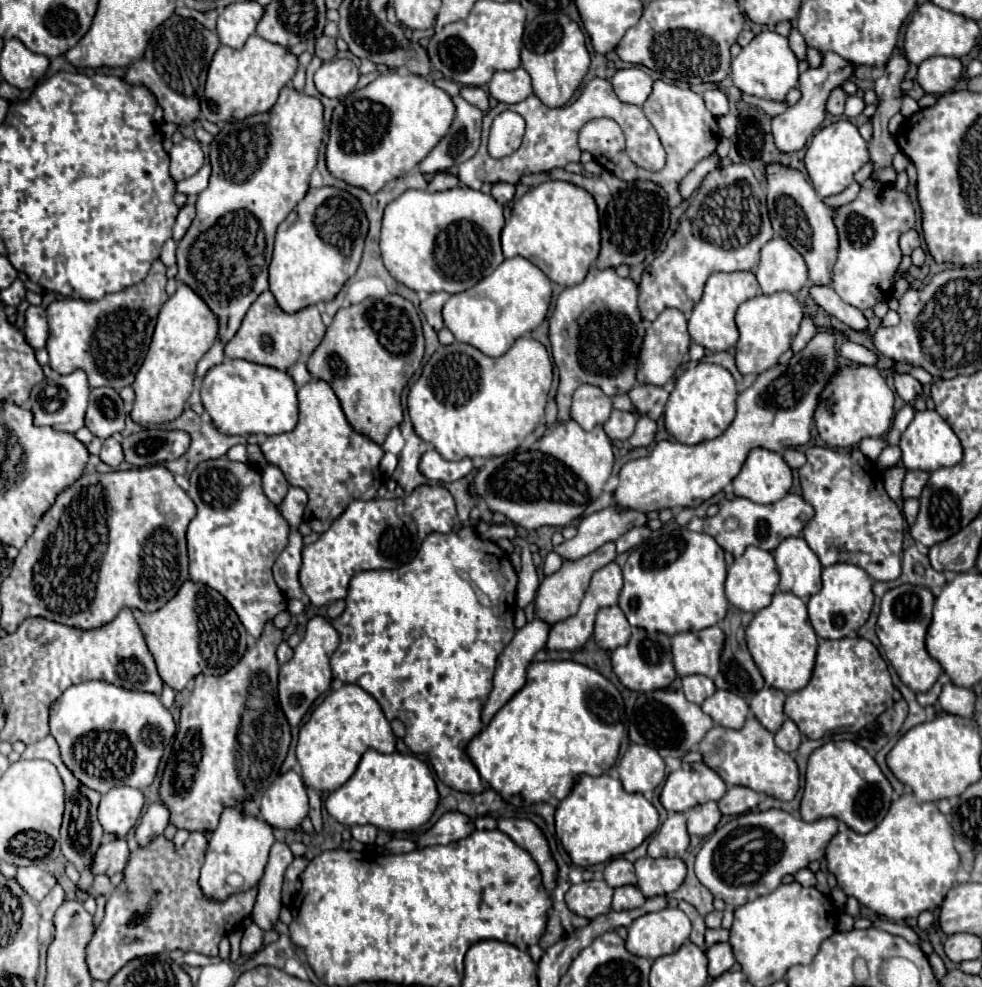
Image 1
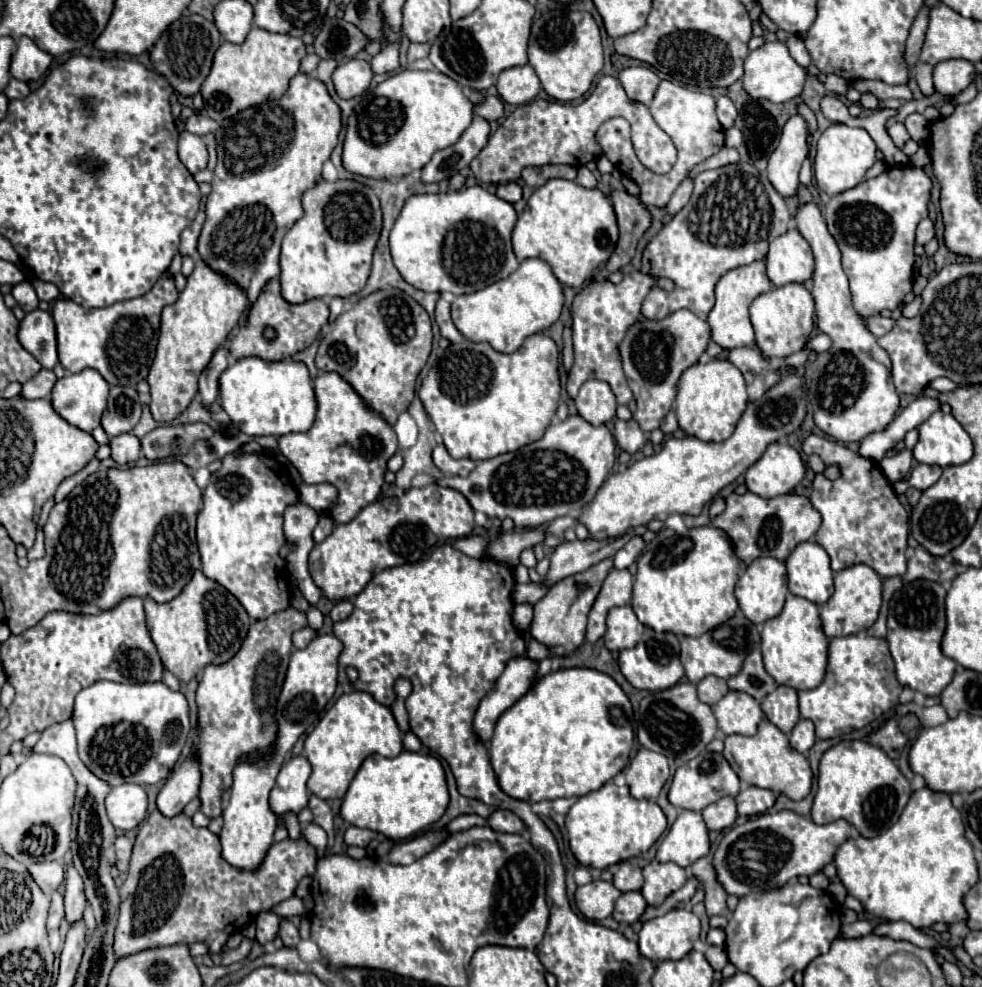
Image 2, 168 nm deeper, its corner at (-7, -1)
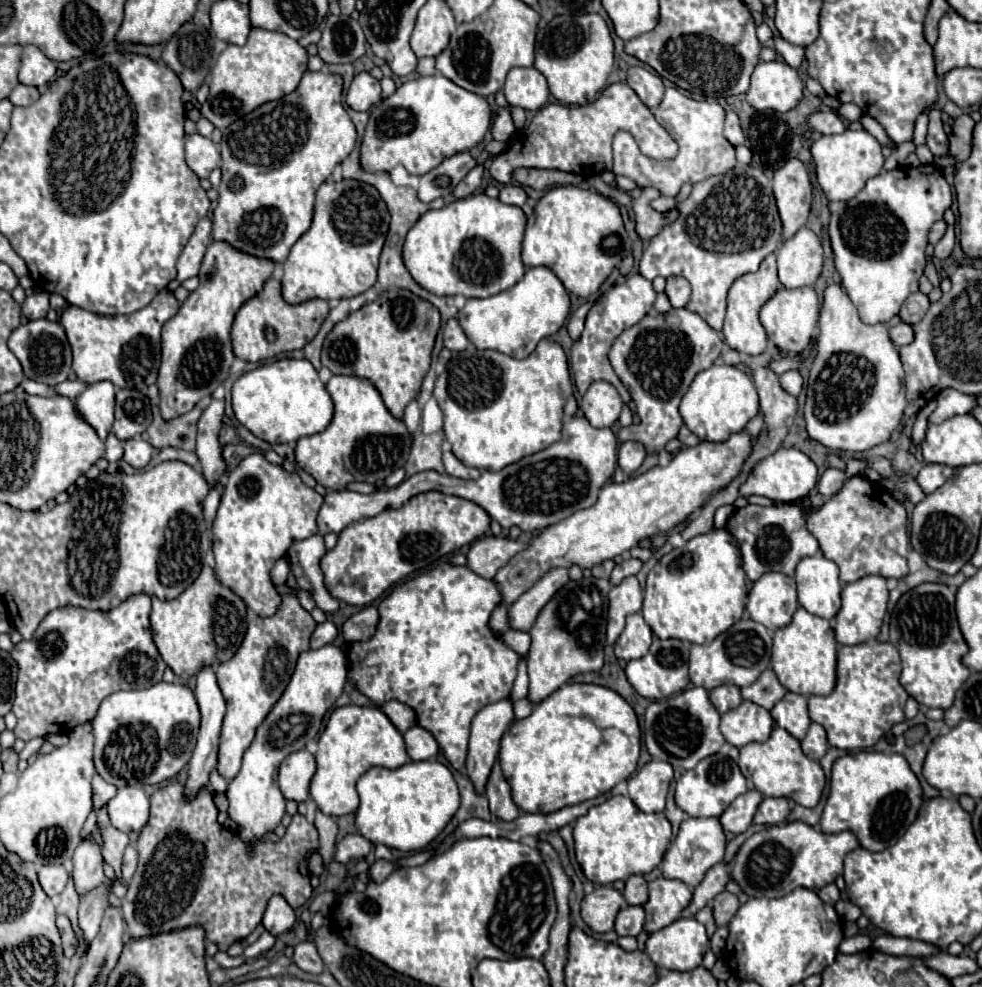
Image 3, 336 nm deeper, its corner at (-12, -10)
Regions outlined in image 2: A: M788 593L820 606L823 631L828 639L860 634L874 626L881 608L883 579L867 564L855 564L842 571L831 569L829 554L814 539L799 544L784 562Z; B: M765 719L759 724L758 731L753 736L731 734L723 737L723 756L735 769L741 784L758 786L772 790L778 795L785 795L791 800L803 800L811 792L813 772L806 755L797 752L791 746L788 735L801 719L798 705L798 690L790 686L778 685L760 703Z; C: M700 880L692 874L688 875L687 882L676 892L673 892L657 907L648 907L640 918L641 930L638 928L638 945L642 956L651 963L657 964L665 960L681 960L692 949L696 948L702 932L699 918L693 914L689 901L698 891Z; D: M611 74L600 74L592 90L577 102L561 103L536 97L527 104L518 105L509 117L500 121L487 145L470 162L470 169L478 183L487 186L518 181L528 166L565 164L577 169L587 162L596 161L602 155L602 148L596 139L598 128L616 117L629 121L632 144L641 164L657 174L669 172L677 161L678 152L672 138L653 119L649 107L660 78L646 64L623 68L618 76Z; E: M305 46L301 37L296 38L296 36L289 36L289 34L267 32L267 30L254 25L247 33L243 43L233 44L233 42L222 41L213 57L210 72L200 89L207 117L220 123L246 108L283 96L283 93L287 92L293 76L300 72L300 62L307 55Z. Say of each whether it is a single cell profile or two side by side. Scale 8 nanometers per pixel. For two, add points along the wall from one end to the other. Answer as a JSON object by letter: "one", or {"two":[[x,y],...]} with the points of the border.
{"A":{"two":[[834,573],[833,591],[820,607]]},"B":{"two":[[765,719],[774,723],[787,735]]},"C":{"two":[[686,907],[670,909],[662,915],[651,917],[640,924]]},"D":{"two":[[617,76],[624,92],[630,99],[641,101],[648,106]]},"E":"one"}

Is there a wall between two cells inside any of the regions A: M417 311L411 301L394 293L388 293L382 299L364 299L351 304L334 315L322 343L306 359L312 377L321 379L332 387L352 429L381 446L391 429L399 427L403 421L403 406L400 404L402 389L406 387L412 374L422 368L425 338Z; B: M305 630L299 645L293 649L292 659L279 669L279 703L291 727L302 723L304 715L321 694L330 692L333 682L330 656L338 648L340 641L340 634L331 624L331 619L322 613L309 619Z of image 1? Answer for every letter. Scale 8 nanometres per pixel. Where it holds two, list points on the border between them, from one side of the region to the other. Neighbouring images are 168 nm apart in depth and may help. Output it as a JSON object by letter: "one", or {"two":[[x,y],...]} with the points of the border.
{"A":"one","B":"one"}

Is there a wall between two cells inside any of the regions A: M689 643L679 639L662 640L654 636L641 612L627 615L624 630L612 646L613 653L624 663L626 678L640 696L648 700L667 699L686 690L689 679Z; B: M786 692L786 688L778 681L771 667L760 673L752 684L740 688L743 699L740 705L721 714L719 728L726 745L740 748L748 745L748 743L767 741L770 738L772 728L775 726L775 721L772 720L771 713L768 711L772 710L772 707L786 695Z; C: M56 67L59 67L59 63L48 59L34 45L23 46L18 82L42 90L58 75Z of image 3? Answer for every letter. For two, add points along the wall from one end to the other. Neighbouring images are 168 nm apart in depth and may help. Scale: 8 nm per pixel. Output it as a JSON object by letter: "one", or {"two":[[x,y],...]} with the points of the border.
{"A":{"two":[[654,636],[649,648],[642,656],[627,660],[624,663]]},"B":{"two":[[743,700],[751,700],[768,710]]},"C":"one"}

